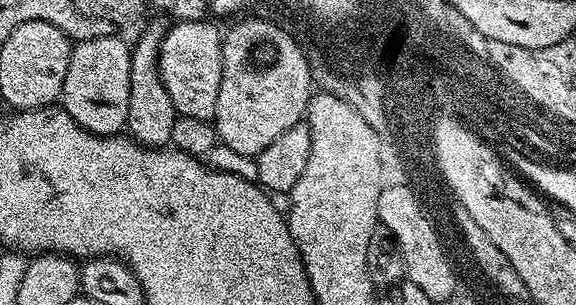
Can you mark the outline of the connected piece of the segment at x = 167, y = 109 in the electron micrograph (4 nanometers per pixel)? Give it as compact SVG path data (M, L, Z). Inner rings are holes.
M149 22L140 32L140 40L131 44L132 68L130 69L130 109L128 110L128 121L126 131L131 138L146 147L166 147L172 142L170 132L174 129L176 110L174 101L170 101L170 93L166 93L166 85L160 76L160 45L166 32L165 24Z

